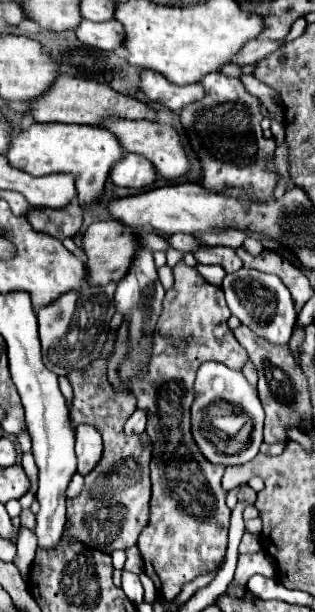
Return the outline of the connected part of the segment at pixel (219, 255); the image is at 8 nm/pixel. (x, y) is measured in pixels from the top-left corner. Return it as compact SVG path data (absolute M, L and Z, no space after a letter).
M208 247L208 249L198 249L194 251L196 261L240 261L236 255L236 249L232 247Z

